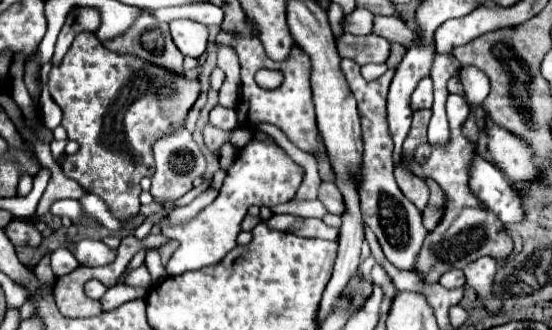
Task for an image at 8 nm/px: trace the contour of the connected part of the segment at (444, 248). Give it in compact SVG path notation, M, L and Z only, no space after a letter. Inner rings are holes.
M449 95L447 97L447 119L449 119L449 131L451 131L449 143L445 147L433 147L431 157L425 163L419 163L415 157L407 161L405 153L401 153L397 161L397 165L405 163L405 167L413 175L421 179L437 181L447 195L445 215L439 227L427 235L417 259L415 273L427 281L437 281L441 273L453 267L465 267L467 263L479 257L493 257L501 261L513 253L513 239L509 233L505 233L505 225L485 205L481 205L481 201L469 189L469 159L473 159L473 151L477 151L477 147L461 133L461 125L467 121L467 117L469 117L469 107L465 99L459 95Z

